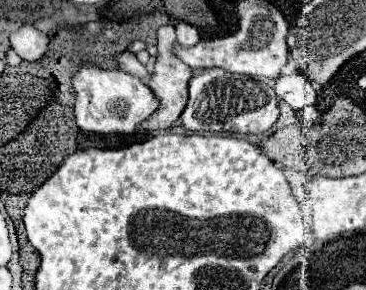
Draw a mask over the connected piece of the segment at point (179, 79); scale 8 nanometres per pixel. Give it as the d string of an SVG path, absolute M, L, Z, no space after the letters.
M163 25L157 29L157 63L153 69L153 75L149 79L149 87L151 91L161 99L161 107L147 119L143 121L143 129L147 131L163 131L163 129L171 129L173 123L179 119L179 115L183 113L183 109L187 107L187 83L191 79L191 67L187 67L175 53L173 53L173 45L175 45L175 27L173 25Z

